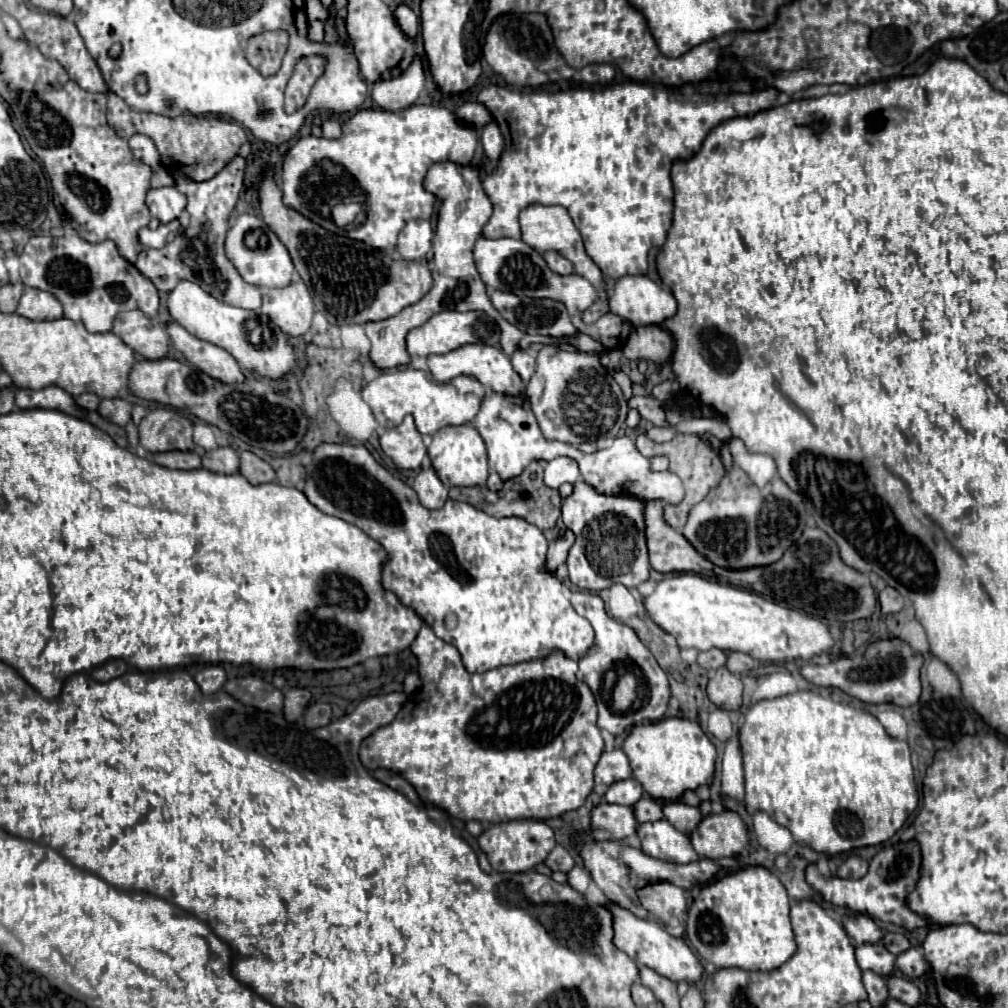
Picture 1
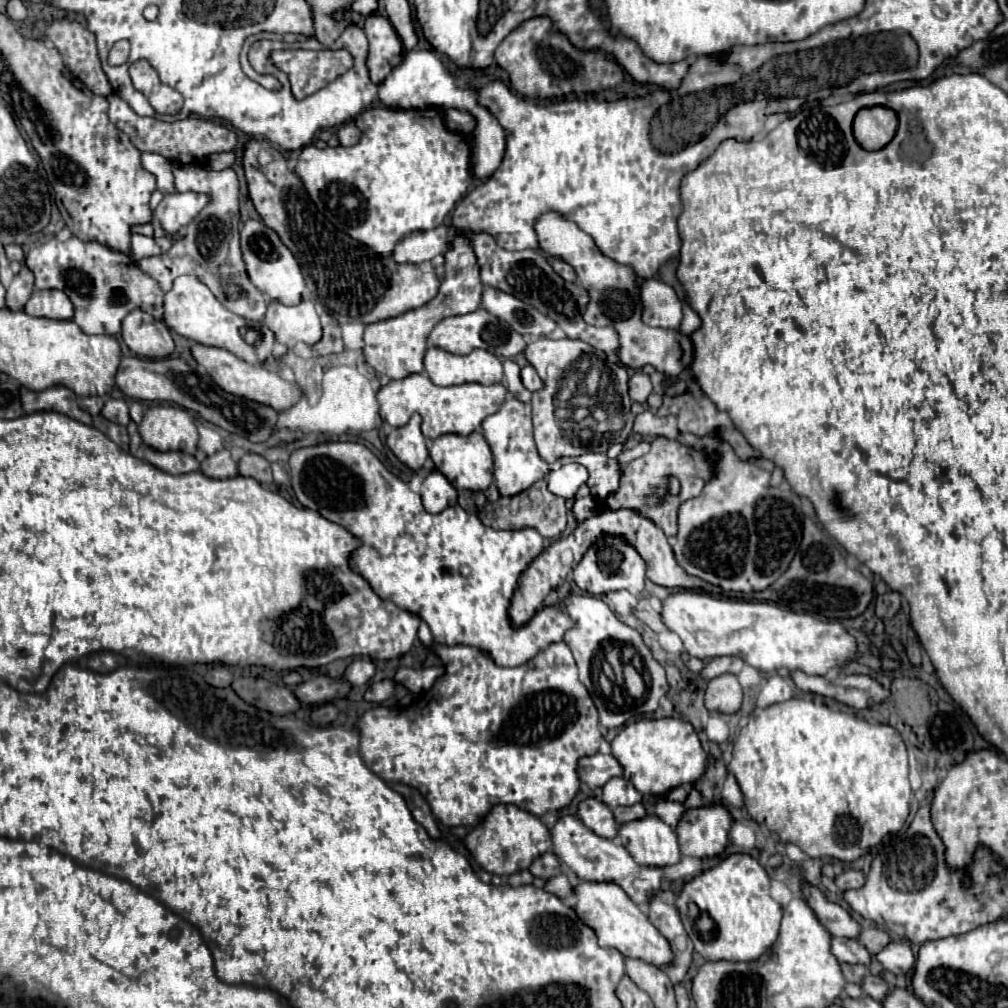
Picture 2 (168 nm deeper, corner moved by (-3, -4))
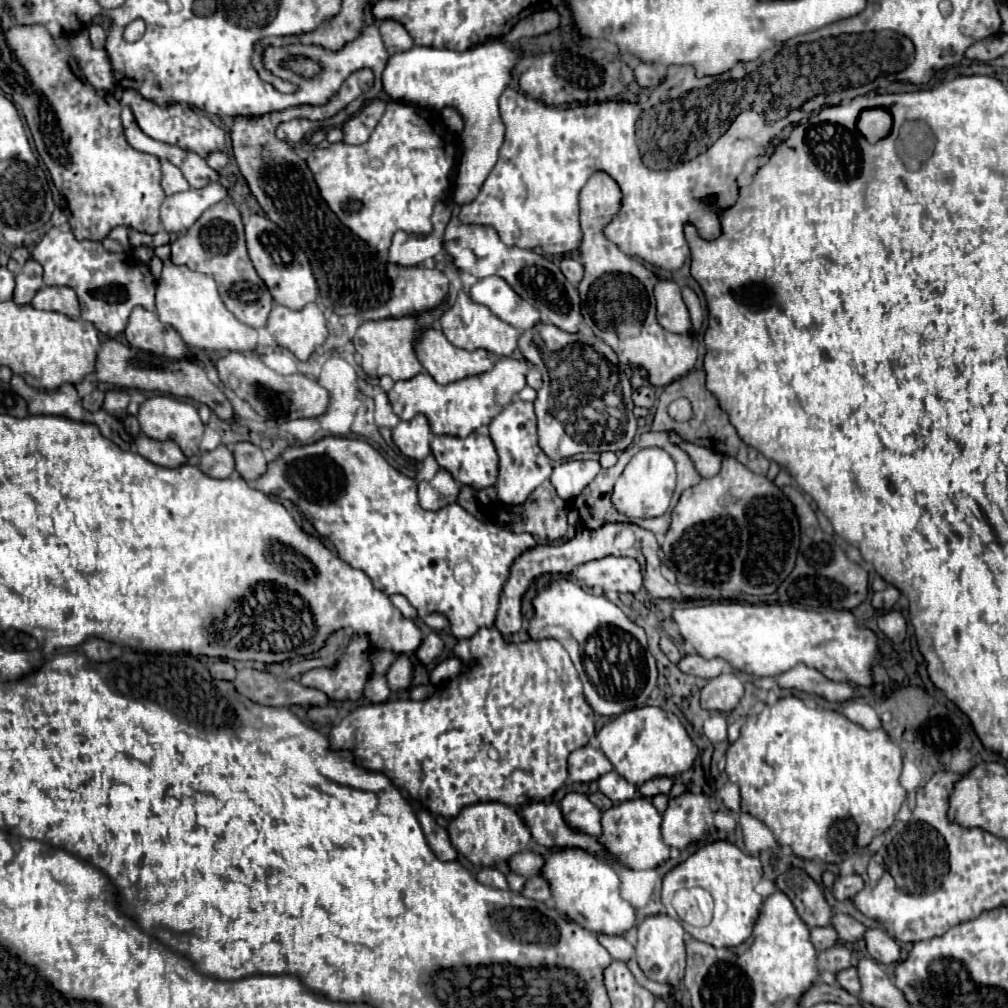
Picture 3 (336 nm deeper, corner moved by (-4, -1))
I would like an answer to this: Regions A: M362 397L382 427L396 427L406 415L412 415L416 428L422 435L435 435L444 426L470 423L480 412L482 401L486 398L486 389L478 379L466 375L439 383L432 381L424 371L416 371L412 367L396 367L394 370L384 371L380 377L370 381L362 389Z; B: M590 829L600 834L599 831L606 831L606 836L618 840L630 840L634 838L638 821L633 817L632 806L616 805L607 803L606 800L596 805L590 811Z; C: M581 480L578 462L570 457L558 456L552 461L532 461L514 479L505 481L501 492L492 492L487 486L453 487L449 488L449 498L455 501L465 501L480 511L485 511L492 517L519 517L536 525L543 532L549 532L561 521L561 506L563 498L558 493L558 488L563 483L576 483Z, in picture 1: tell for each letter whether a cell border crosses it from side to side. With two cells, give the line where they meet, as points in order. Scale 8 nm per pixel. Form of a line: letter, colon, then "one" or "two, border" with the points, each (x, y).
A: one
B: one
C: two, border (545, 462), (543, 482), (556, 490)

